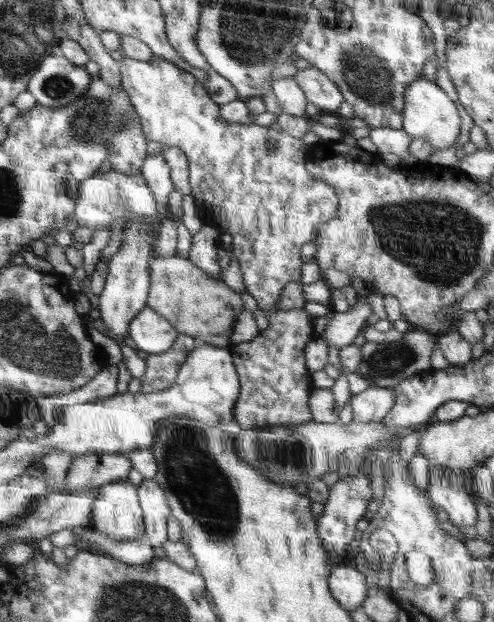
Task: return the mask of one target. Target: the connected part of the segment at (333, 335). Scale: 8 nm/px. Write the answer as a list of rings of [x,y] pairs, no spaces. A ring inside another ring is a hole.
[[[367,297],[354,299],[352,307],[343,313],[331,312],[324,332],[319,335],[330,347],[341,349],[354,343],[354,339],[367,325],[367,320],[373,314]]]

